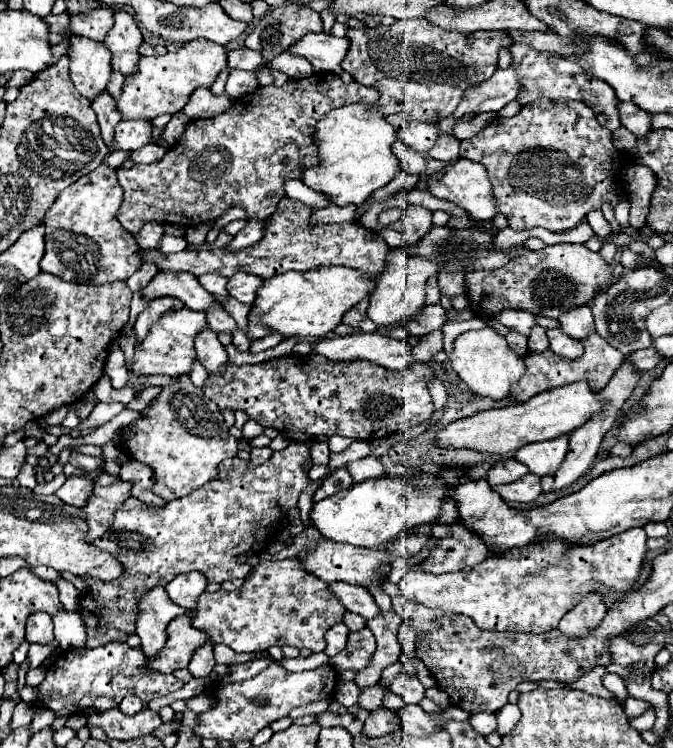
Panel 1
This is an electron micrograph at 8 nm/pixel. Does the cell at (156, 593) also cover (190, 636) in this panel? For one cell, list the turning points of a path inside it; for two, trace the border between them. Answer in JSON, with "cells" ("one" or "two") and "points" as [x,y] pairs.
{"cells":"two","points":[[148,659],[159,656],[161,650],[163,650],[168,640],[167,626],[171,623],[171,620],[180,615],[193,616]]}

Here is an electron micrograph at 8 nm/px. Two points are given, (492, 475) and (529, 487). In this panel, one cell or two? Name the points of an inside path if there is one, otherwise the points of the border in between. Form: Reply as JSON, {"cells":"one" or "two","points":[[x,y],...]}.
{"cells":"two","points":[[495,489],[496,487],[505,484],[512,484],[513,482],[516,482],[517,480],[523,478],[523,476],[526,476],[529,472]]}

